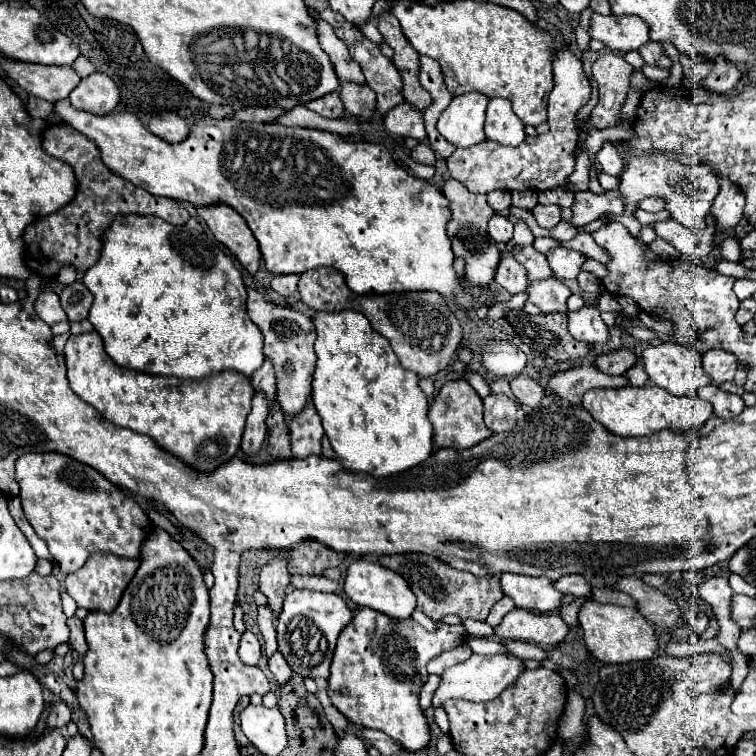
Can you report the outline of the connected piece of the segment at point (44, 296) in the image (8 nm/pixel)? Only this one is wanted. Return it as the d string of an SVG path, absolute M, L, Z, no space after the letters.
M53 291L39 293L39 297L35 301L35 311L47 325L53 325L59 321L69 321L67 313L63 311L63 307L59 303L59 295Z

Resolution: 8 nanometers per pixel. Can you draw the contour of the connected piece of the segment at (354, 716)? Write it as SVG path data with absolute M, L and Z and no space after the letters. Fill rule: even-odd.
M359 609L337 641L329 697L351 723L387 733L409 753L421 751L431 741L429 719L419 707L419 691L427 681L425 665L435 655L461 645L465 635L463 625L439 623L439 629L429 633L411 619L397 621L373 609Z

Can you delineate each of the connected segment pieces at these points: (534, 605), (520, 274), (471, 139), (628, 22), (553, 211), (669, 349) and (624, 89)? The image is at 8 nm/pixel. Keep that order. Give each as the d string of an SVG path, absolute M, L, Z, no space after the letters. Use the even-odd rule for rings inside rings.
M501 573L501 589L513 599L515 607L531 609L537 613L551 613L553 609L561 607L565 597L547 577Z
M509 245L501 251L501 263L499 263L499 273L495 275L495 281L501 287L505 287L511 295L523 293L529 283L525 267L513 259L513 255L509 253Z
M475 91L453 97L449 107L437 121L437 131L455 147L471 147L485 139L483 123L485 123L485 109L487 97Z
M591 15L591 39L603 41L613 51L633 51L649 41L649 25L641 17Z
M535 205L533 207L533 217L537 219L539 227L543 229L553 229L561 221L561 209L557 205Z
M661 343L657 347L649 345L641 357L643 357L645 371L649 375L649 381L653 385L667 389L669 393L673 393L675 396L695 397L699 387L705 387L711 383L709 375L703 371L701 355L691 347L685 347L679 343Z
M603 53L593 63L593 77L597 81L599 103L591 111L593 127L615 127L621 125L621 109L629 93L629 75L633 67L615 53Z

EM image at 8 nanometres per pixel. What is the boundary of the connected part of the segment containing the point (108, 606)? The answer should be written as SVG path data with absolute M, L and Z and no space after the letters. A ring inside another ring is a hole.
M91 555L91 559L87 559L87 563L79 571L67 575L65 587L67 587L67 593L75 599L79 607L87 611L111 613L119 605L123 591L135 577L137 569L139 569L137 559L119 559L115 555Z

